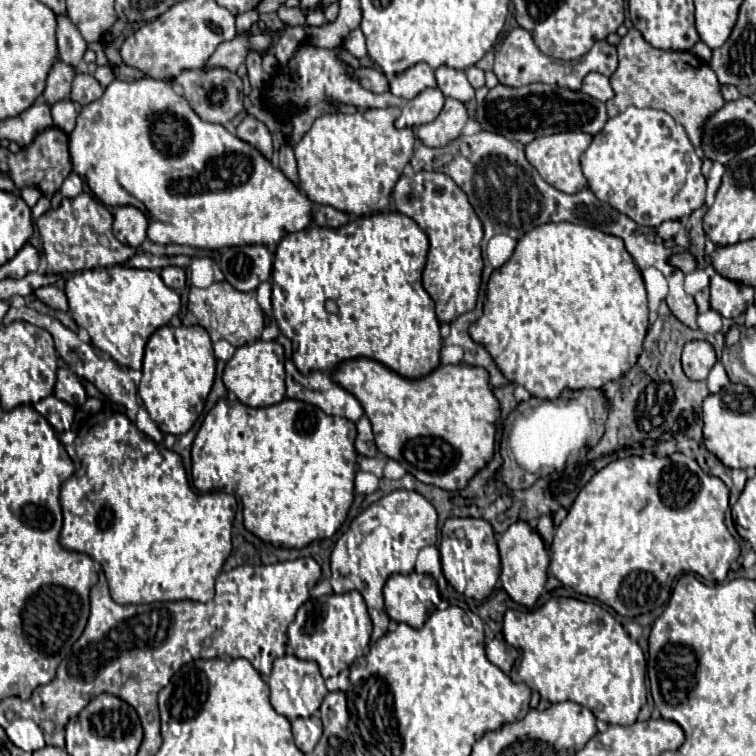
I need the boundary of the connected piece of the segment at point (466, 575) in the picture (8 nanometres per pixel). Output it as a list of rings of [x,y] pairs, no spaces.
[[[472,517],[446,519],[442,527],[440,561],[442,561],[444,577],[458,593],[472,599],[486,599],[500,577],[500,555],[498,555],[496,537],[490,523],[484,519],[472,519]]]

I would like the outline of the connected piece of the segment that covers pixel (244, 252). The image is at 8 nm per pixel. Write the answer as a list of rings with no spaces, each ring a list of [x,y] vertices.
[[[264,245],[222,247],[220,269],[238,291],[254,291],[272,273],[272,255]]]

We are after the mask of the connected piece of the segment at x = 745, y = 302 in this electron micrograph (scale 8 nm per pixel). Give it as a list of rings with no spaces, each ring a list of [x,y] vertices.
[[[720,275],[710,279],[710,307],[718,311],[722,317],[738,317],[750,307],[754,301],[754,289],[748,285],[740,285],[728,281]]]

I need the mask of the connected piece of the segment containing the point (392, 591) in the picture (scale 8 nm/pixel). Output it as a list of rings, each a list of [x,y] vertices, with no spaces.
[[[416,572],[410,575],[394,573],[384,585],[384,599],[390,619],[412,627],[422,627],[441,602],[435,580]]]

